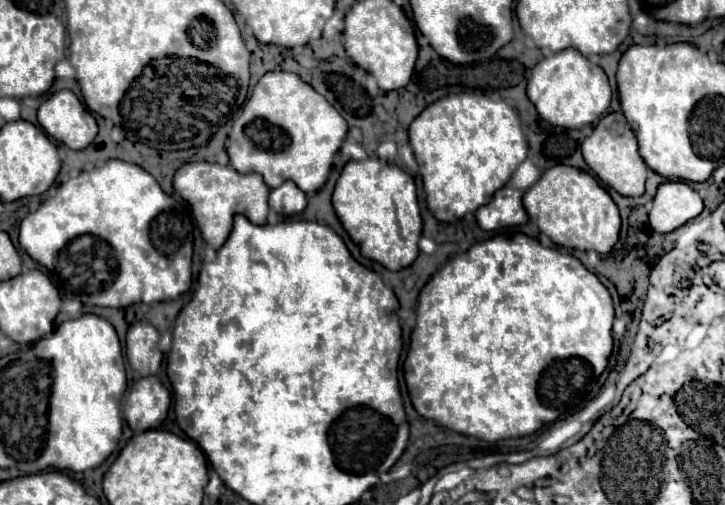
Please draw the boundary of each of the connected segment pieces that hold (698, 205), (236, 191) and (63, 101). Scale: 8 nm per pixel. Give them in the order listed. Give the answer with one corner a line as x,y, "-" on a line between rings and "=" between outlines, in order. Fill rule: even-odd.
683,181
659,185
649,211
649,225
657,233
669,233
697,217
703,211
703,199
=
207,161
185,163
173,175
173,189
191,205
191,211
201,229
201,235
205,243
213,249
219,249
229,237
233,215
237,213
245,215
255,225
265,225
267,221
269,187
265,185
263,177
259,177
259,173
241,175
231,165
223,167
219,163
207,163
=
57,91
45,99
37,111
39,125
45,133
69,149
85,149
97,135
93,115
83,107
73,91

